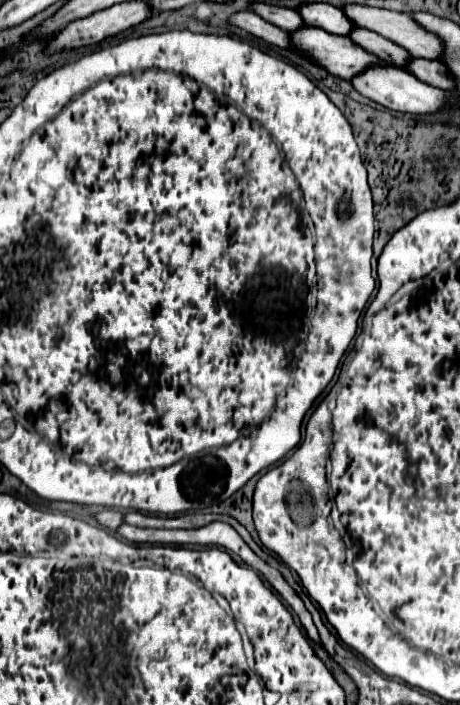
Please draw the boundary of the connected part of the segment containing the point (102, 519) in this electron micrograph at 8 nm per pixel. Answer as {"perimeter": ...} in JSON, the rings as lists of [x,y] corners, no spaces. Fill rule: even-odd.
{"perimeter":[[[106,509],[106,511],[98,513],[98,523],[110,531],[116,531],[124,523],[124,513],[116,511],[116,509]]]}

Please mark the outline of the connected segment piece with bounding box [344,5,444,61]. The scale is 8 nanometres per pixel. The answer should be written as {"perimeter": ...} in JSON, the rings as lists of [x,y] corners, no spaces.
{"perimeter":[[[348,5],[344,13],[352,17],[358,27],[370,29],[404,49],[408,49],[414,57],[424,59],[444,59],[444,43],[440,43],[434,33],[426,33],[422,25],[418,25],[410,15],[396,13],[388,9],[374,9],[364,5]]]}

